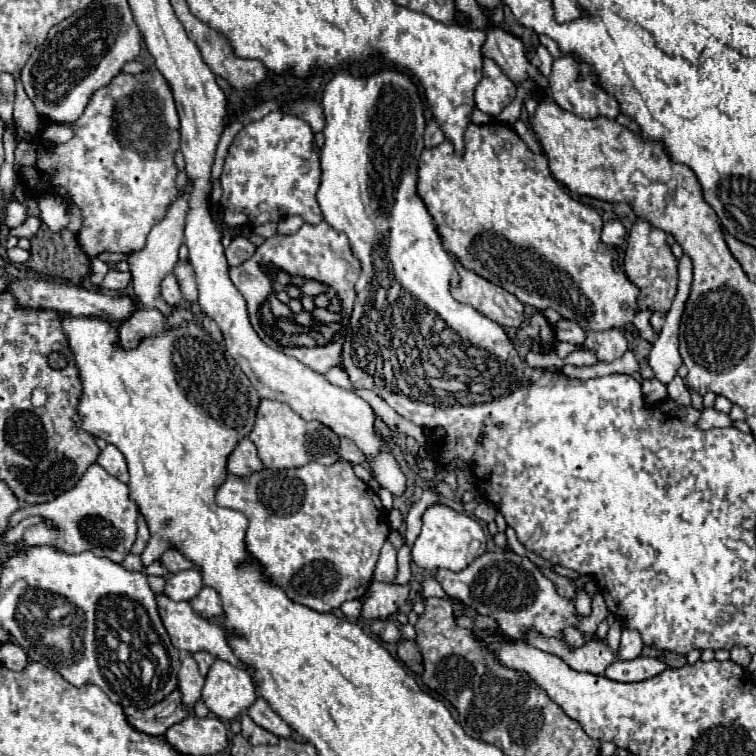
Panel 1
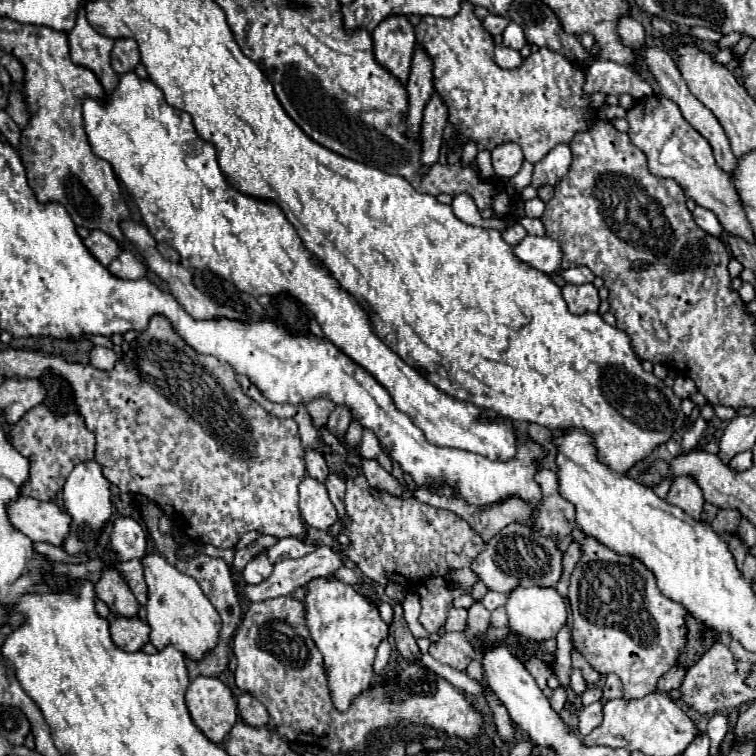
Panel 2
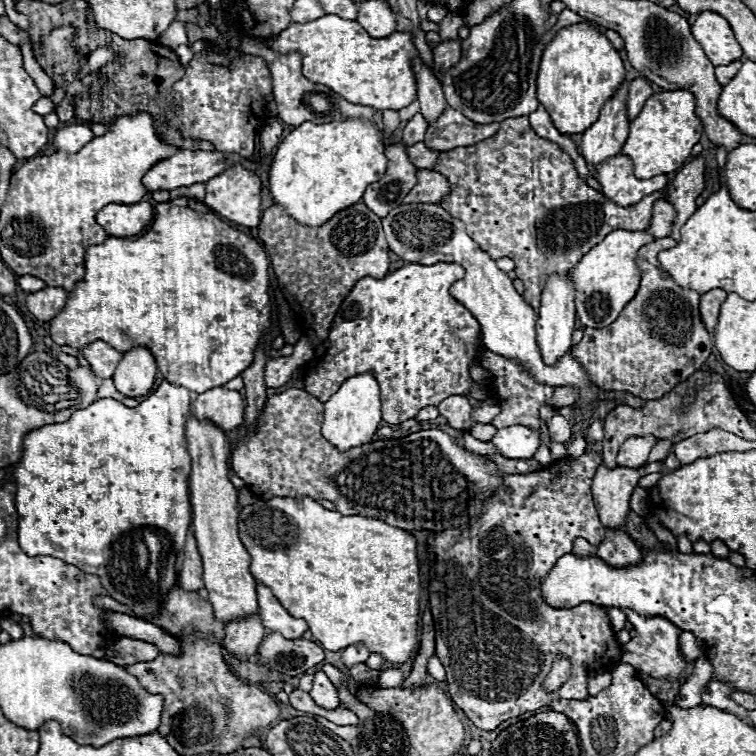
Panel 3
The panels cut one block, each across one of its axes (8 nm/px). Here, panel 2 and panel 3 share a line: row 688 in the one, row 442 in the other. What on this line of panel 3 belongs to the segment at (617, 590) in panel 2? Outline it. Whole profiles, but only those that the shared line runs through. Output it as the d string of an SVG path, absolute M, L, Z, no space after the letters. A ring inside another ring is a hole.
M632 436L632 438L628 438L620 446L620 452L616 456L618 466L628 466L628 468L644 466L652 446L656 444L656 440L658 438L654 438L654 436Z

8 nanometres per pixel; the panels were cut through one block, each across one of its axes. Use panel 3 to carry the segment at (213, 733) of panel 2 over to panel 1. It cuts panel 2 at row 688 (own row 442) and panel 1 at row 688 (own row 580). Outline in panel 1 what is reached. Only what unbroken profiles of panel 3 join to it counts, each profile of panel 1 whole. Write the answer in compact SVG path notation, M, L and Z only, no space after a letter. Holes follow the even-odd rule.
M216 660L206 676L202 698L220 720L232 720L248 710L258 698L252 674L224 660Z

